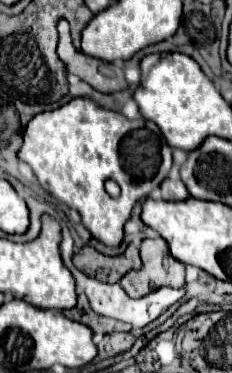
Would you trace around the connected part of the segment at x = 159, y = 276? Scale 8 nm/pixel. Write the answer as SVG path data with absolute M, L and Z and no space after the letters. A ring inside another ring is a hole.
M146 238L140 244L142 268L130 270L120 280L120 286L132 296L146 296L150 290L160 286L182 288L184 286L184 264L172 258L164 238Z

